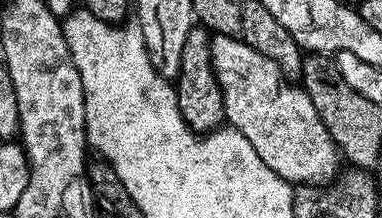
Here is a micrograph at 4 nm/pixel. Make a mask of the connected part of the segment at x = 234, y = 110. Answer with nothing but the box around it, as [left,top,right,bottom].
[210,36,340,186]

